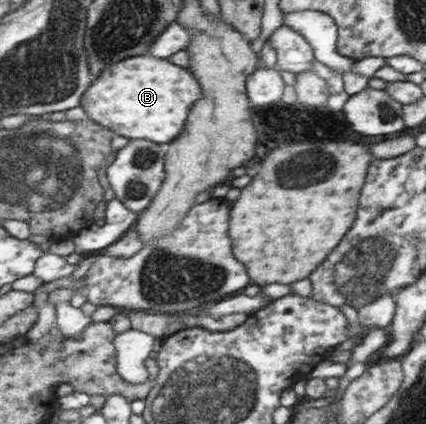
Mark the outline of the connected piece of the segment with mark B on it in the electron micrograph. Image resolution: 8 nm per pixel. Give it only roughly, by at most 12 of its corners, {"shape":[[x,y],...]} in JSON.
{"shape":[[155,56],[109,66],[83,95],[95,123],[173,143],[203,98]]}

